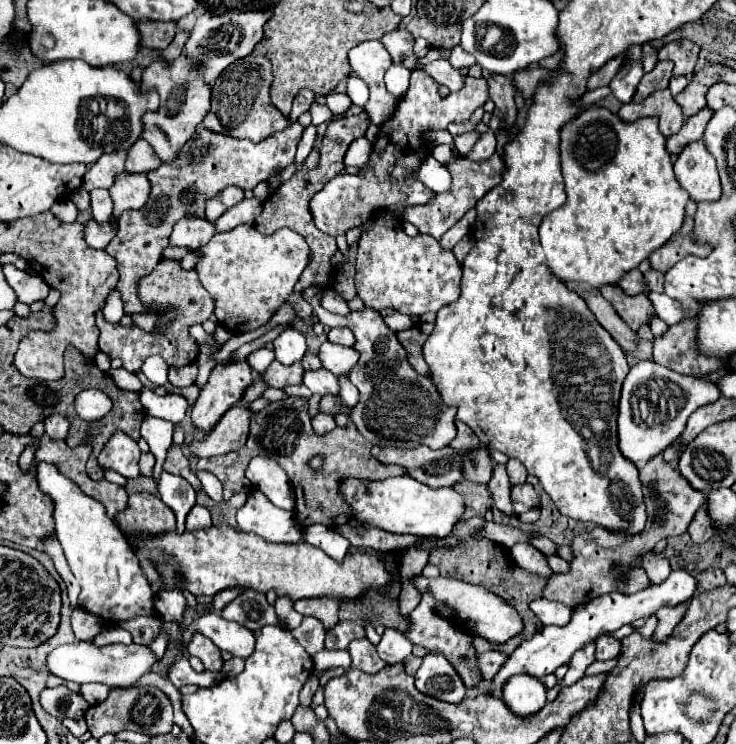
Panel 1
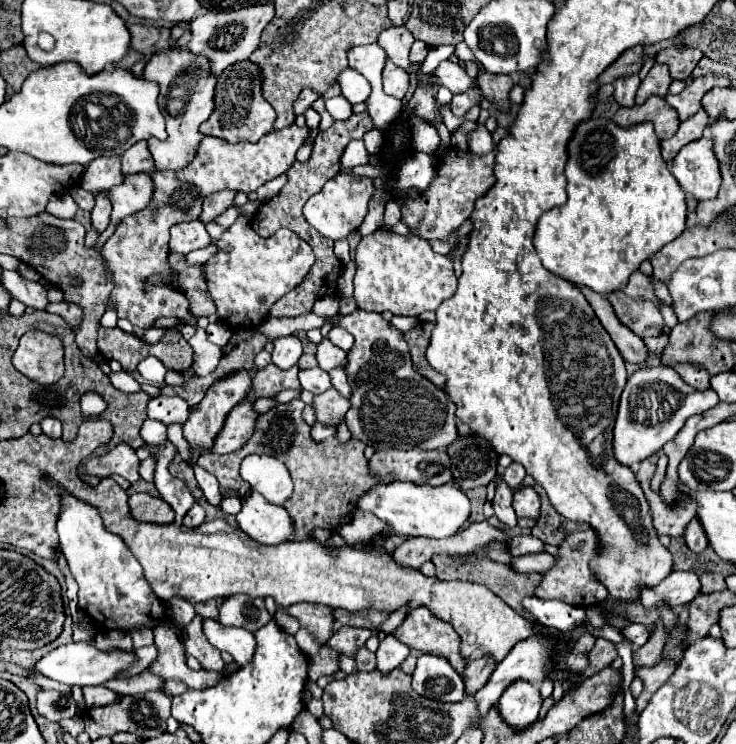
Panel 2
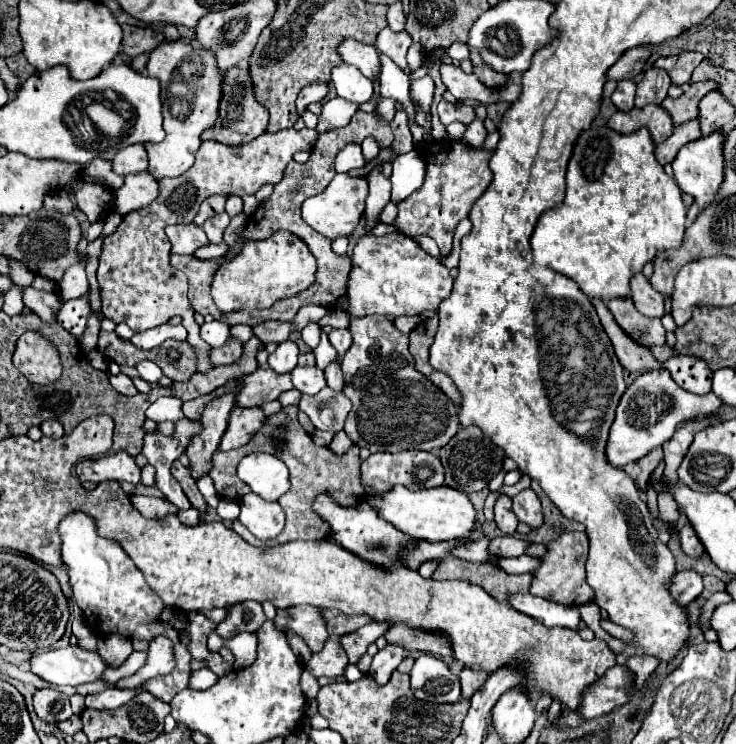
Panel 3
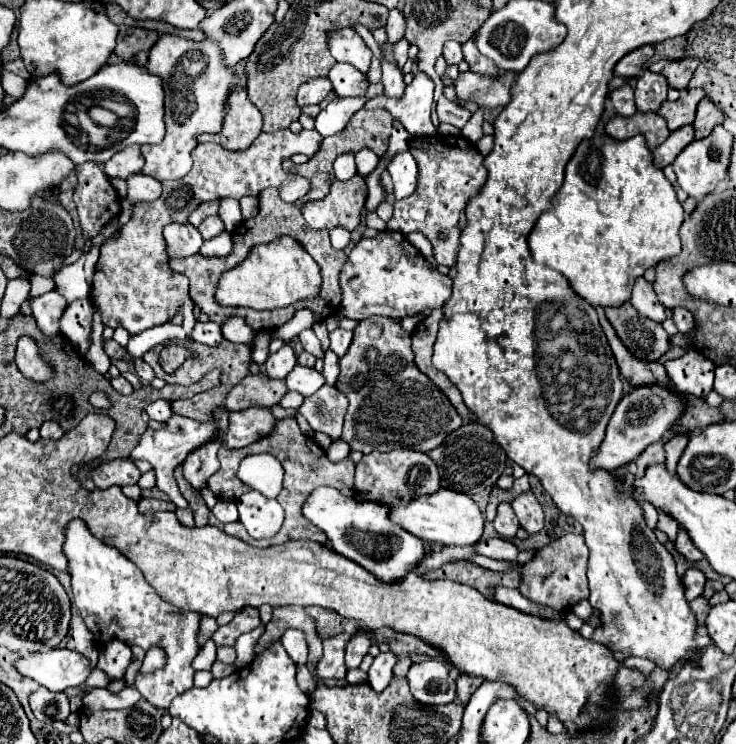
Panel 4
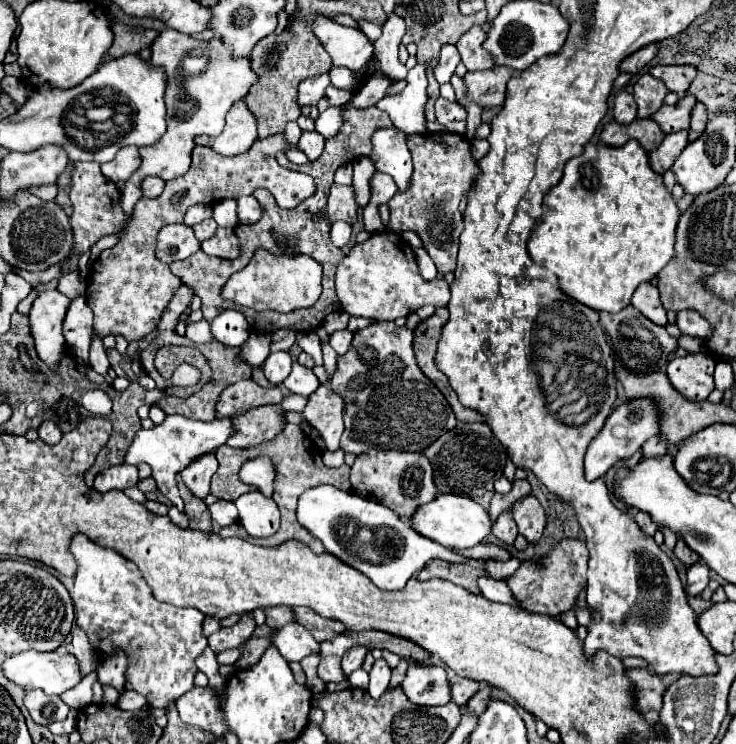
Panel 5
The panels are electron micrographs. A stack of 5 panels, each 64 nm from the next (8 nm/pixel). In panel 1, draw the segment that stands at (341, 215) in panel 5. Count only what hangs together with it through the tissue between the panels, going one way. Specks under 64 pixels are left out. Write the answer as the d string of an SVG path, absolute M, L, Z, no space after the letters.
M414 70L410 78L410 88L404 98L398 102L394 116L380 126L378 140L374 144L370 162L360 170L360 174L338 174L334 176L314 198L310 200L310 214L316 228L328 236L346 234L350 228L356 228L372 216L374 208L396 206L414 206L426 204L434 192L424 188L418 180L412 178L412 172L418 168L420 160L428 154L424 132L428 130L446 130L450 122L464 122L472 112L488 100L488 90L484 78L466 78L466 84L460 92L440 98L438 82L432 80L424 70Z

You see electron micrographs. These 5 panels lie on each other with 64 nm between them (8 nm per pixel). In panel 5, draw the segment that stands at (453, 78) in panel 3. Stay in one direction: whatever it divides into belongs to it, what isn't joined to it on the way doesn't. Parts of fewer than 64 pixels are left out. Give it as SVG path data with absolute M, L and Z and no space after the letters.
M492 66L480 72L468 72L464 76L468 96L484 106L502 106L506 96L506 84L514 76L514 70L506 66Z

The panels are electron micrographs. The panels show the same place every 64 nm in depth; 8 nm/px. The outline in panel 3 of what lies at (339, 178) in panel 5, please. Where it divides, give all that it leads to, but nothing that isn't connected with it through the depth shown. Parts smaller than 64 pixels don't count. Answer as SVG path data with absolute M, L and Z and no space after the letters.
M348 144L335 158L334 167L337 173L346 173L351 169L365 166L362 150L358 144Z

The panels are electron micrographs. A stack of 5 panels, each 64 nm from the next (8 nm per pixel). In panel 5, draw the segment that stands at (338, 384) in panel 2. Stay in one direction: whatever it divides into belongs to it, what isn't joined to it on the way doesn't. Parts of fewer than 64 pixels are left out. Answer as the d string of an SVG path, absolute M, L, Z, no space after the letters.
M322 340L322 354L324 354L324 368L326 368L326 372L334 374L336 362L338 362L338 354L334 352L334 348L330 346L328 340Z

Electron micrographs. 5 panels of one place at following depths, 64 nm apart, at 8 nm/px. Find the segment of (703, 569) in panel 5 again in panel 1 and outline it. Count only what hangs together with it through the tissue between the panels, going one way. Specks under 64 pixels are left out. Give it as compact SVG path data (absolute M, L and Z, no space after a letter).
M674 570L666 582L658 584L658 586L648 586L636 594L620 594L620 592L612 592L608 596L596 598L588 604L582 604L574 610L572 620L568 626L564 628L556 628L556 626L544 626L540 632L536 632L536 636L522 640L520 646L508 656L508 660L504 662L504 666L498 670L498 674L492 678L490 688L486 690L490 696L494 696L506 682L508 678L516 676L516 674L528 674L534 676L538 680L542 680L544 676L552 674L558 666L566 664L570 660L570 656L582 648L588 642L594 642L600 634L610 632L610 630L618 630L624 624L632 624L638 618L648 618L652 614L656 614L662 606L678 606L682 602L688 602L694 592L696 592L698 584L694 586L694 576L686 570Z

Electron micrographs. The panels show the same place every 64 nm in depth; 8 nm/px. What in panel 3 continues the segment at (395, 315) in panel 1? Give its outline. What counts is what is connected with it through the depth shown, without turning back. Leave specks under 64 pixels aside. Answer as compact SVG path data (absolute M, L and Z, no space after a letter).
M412 316L412 318L396 318L394 324L396 324L396 328L398 328L400 332L410 334L410 332L416 328L416 324L418 324L420 320L422 320L420 316Z

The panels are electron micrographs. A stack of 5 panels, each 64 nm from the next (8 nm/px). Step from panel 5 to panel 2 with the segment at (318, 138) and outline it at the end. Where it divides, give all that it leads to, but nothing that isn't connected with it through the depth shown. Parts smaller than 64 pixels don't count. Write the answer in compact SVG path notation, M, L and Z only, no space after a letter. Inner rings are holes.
M296 124L282 128L278 132L270 132L262 136L258 142L238 142L228 144L226 140L216 140L212 136L204 136L200 142L200 150L196 152L196 158L188 168L180 172L152 172L154 180L154 198L150 204L136 212L126 216L116 232L108 238L108 242L102 246L102 258L104 266L114 282L114 290L108 298L106 308L114 308L118 312L118 318L130 320L136 328L152 328L154 322L162 316L176 316L184 324L190 324L196 328L196 334L190 338L190 346L194 350L194 364L192 370L200 376L208 376L218 366L222 354L220 346L208 342L206 332L196 326L196 318L190 314L188 298L180 288L176 288L170 280L170 264L168 264L168 230L170 226L178 222L190 222L200 216L202 200L208 194L220 192L220 190L234 190L234 192L256 192L264 182L284 174L290 164L296 160L298 148L308 140L310 130L298 128ZM160 274L162 282L154 286L152 290L144 288L144 282L152 276Z

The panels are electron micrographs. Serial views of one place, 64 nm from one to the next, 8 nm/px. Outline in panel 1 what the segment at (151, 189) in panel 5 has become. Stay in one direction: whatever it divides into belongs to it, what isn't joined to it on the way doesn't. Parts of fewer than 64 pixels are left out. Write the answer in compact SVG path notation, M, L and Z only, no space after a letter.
M120 174L114 182L114 186L108 190L110 198L114 202L114 212L110 224L116 226L114 222L122 216L126 210L140 210L150 194L150 182L146 174Z

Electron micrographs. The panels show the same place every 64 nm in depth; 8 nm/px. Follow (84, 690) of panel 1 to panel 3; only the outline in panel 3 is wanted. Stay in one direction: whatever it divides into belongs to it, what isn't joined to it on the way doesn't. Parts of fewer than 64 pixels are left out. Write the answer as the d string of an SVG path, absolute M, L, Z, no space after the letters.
M106 688L98 694L90 694L86 696L86 708L94 708L94 710L110 710L110 708L118 708L126 702L132 700L132 696L136 698L136 690L118 690L118 688Z

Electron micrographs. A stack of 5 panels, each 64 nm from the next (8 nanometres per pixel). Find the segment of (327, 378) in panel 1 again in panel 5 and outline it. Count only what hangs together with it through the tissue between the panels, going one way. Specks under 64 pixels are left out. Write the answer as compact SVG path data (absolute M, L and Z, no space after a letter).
M294 362L290 376L284 380L284 386L286 386L292 394L310 396L320 384L318 384L318 378L314 376L314 372L312 372L310 368L304 368L304 366L300 366L298 362Z

